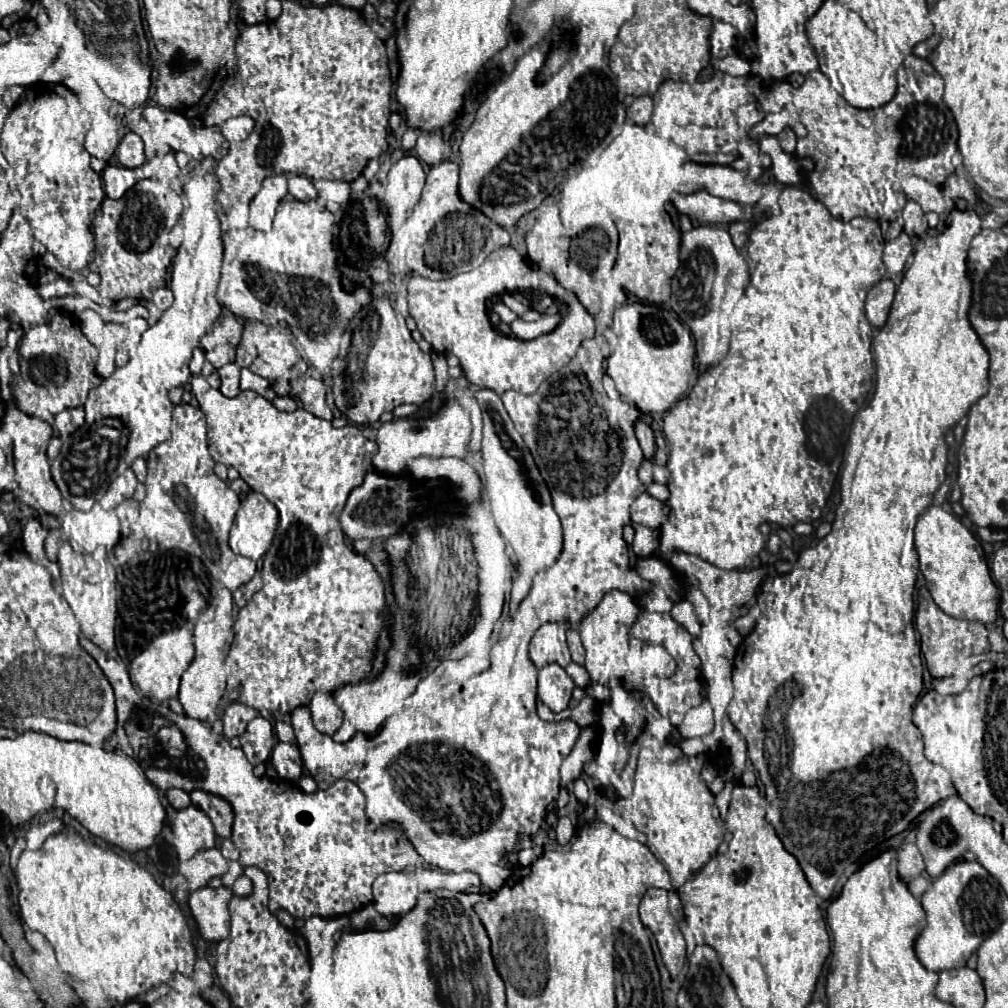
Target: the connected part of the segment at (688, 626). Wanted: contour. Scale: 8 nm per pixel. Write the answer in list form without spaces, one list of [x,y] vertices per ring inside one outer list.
[[[687,600],[677,602],[677,604],[673,606],[673,610],[671,610],[671,616],[673,616],[673,620],[675,620],[679,626],[683,626],[693,638],[699,634],[699,622],[697,622],[697,618],[695,618],[695,614],[693,614],[693,606],[691,606]]]

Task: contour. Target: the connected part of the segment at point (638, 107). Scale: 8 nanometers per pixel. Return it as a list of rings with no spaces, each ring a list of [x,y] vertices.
[[[637,96],[633,100],[633,104],[629,106],[629,118],[633,120],[633,124],[645,126],[645,124],[649,124],[649,120],[653,116],[653,108],[655,108],[655,104],[649,96]]]

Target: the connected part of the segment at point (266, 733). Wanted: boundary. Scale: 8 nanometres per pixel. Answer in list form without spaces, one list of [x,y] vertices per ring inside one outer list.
[[[261,716],[253,718],[241,740],[241,750],[243,750],[245,758],[253,766],[265,764],[265,762],[269,762],[273,746],[275,746],[275,734],[273,734],[273,726],[269,724],[269,720],[265,720]]]

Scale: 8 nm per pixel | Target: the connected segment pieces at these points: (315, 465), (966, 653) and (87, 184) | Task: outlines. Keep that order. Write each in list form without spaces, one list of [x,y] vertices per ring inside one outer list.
[[[193,374],[191,376],[191,394],[199,402],[199,408],[203,410],[205,420],[207,420],[207,426],[209,426],[209,454],[211,454],[211,458],[215,462],[221,462],[225,466],[235,468],[239,472],[239,476],[243,478],[243,482],[249,488],[253,488],[253,491],[261,492],[277,508],[277,512],[279,512],[279,528],[277,528],[273,546],[265,554],[263,566],[261,566],[263,588],[257,594],[253,594],[253,598],[243,608],[239,608],[237,620],[233,624],[235,642],[233,642],[233,646],[227,652],[227,668],[229,668],[229,674],[241,684],[241,702],[245,706],[257,710],[257,712],[261,712],[261,710],[269,710],[269,712],[291,712],[297,706],[307,706],[309,700],[313,698],[313,694],[317,694],[317,692],[333,694],[339,686],[361,682],[363,678],[369,677],[371,671],[371,654],[375,650],[379,632],[386,629],[386,626],[392,625],[393,611],[389,613],[389,620],[386,622],[386,606],[396,606],[396,600],[391,590],[390,576],[381,576],[379,571],[373,568],[373,564],[363,554],[353,552],[351,544],[345,542],[345,534],[343,534],[343,530],[339,526],[339,514],[345,508],[347,496],[363,482],[363,478],[371,470],[371,456],[377,452],[376,447],[367,448],[369,447],[368,444],[370,445],[370,441],[368,439],[365,441],[365,438],[359,434],[359,430],[355,426],[351,426],[351,424],[347,424],[343,428],[333,428],[331,422],[319,420],[313,414],[305,412],[303,408],[297,408],[293,412],[279,412],[269,402],[265,402],[259,394],[253,394],[249,390],[247,392],[241,392],[235,398],[221,396],[221,392],[215,390],[215,388],[211,388],[201,374]]]
[[[919,588],[917,590],[915,602],[917,602],[915,626],[917,626],[917,632],[921,634],[921,652],[923,652],[923,658],[927,662],[927,670],[929,670],[929,674],[933,678],[953,676],[955,666],[959,666],[965,658],[969,658],[973,654],[987,654],[987,652],[991,652],[989,642],[987,642],[987,628],[983,624],[947,616],[931,600],[927,588]]]
[[[55,84],[55,86],[37,86],[33,98],[25,96],[13,108],[13,112],[10,112],[1,135],[6,158],[17,176],[19,192],[31,194],[31,202],[27,206],[27,220],[33,226],[35,240],[41,242],[47,248],[47,252],[51,252],[57,258],[57,262],[67,270],[81,270],[93,261],[95,243],[91,233],[91,218],[105,198],[101,176],[93,172],[91,156],[83,148],[83,140],[89,126],[91,126],[89,110],[85,110],[79,104],[73,92],[69,92],[65,86]]]

